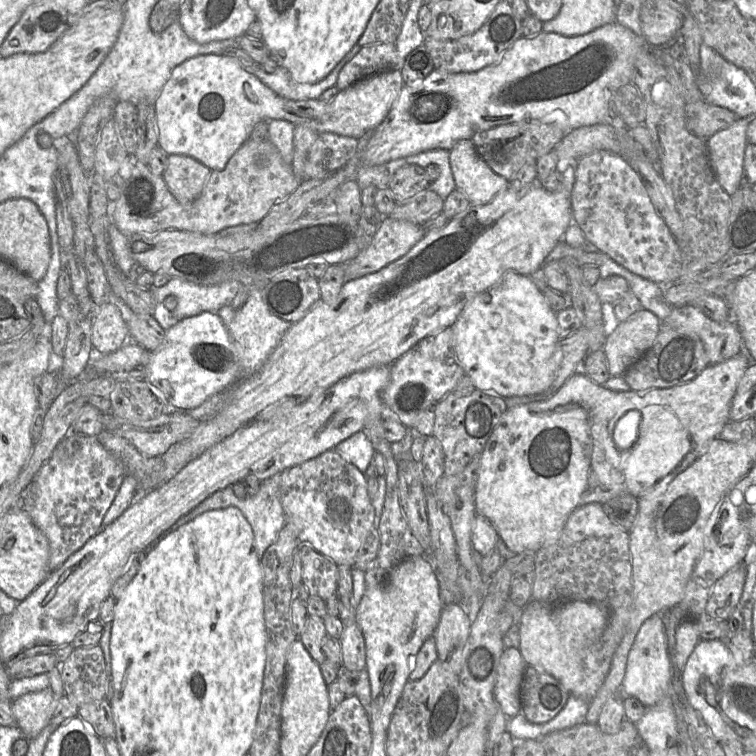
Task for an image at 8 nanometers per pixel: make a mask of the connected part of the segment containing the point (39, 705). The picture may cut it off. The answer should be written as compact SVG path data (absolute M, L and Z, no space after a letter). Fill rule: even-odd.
M50 689L22 695L12 701L17 725L24 737L33 739L50 724L56 696Z

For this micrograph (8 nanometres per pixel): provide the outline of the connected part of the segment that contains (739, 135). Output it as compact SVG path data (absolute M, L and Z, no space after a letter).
M738 118L729 127L706 139L707 153L714 175L731 196L743 179L743 160L749 119Z

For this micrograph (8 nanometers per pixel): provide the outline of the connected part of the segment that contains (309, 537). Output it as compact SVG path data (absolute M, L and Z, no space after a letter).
M332 450L290 468L282 472L280 482L281 504L287 523L297 527L301 543L311 545L337 565L353 567L359 548L375 522L375 510L367 492L367 483L365 473Z

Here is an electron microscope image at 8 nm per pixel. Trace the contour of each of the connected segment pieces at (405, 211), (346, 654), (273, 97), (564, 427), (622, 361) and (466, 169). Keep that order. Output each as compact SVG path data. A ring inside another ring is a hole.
M426 189L403 204L398 204L389 217L422 225L442 212L443 198Z
M356 621L345 624L339 642L342 651L342 666L356 672L366 669L364 637Z
M212 53L197 55L172 70L154 103L159 131L158 144L169 155L182 154L193 157L212 171L222 170L232 155L249 139L255 125L263 120L282 119L295 126L306 125L318 133L332 132L359 139L367 131L374 130L381 124L402 87L401 70L388 70L356 81L340 90L329 102L318 99L291 100L274 92L230 56Z
M740 353L724 362L721 363L717 363L717 364L709 364L698 376L696 376L694 379L692 379L689 382L680 384L680 385L676 385L676 386L672 386L670 388L655 388L655 389L650 389L650 390L645 390L645 391L612 391L609 390L605 387L603 387L602 385L596 384L595 382L593 382L583 371L578 371L576 373L574 373L573 375L571 375L566 382L549 398L542 400L542 401L534 401L534 402L530 402L527 404L523 404L523 405L517 405L517 406L513 406L513 407L508 407L508 409L505 411L505 413L501 416L500 420L498 421L497 425L495 426L491 436L489 437L482 453L481 453L481 459L480 459L480 467L478 470L478 478L477 478L477 482L476 482L476 486L475 486L475 507L476 507L476 511L477 513L485 516L493 525L493 527L495 528L495 530L497 531L499 537L504 541L504 543L507 545L507 547L513 552L513 553L521 553L524 551L535 551L537 552L539 549L541 549L542 547L544 547L545 545L550 544L551 542L553 542L554 540L556 540L560 533L562 532L566 520L568 518L568 516L570 515L570 513L572 511L574 511L575 509L584 506L586 504L589 503L599 503L599 504L603 504L611 499L613 499L614 497L622 494L622 493L630 493L633 496L635 496L636 498L640 498L644 495L650 495L650 494L654 494L654 493L658 493L661 490L663 490L679 473L681 473L682 471L684 471L687 467L689 467L702 453L704 453L704 451L706 450L706 448L709 446L709 443L716 437L718 437L718 435L720 434L720 432L723 430L724 426L727 424L727 422L729 421L729 414L730 414L730 406L731 406L731 402L733 399L733 396L735 394L735 391L737 389L737 386L739 384L739 382L741 381L742 377L744 376L745 370L747 369L747 366L749 365L749 357L744 354L744 353ZM629 411L638 411L641 415L641 422L639 425L639 430L638 430L638 436L637 436L637 440L635 441L634 445L626 450L620 450L614 443L613 441L613 431L614 431L614 427L617 423L617 421L627 412Z
M641 309L615 330L603 343L609 373L622 376L653 345L660 329L660 319L651 311Z
M462 139L449 151L450 165L456 188L462 191L471 205L483 205L509 188L509 181L496 174L479 156L471 139Z

